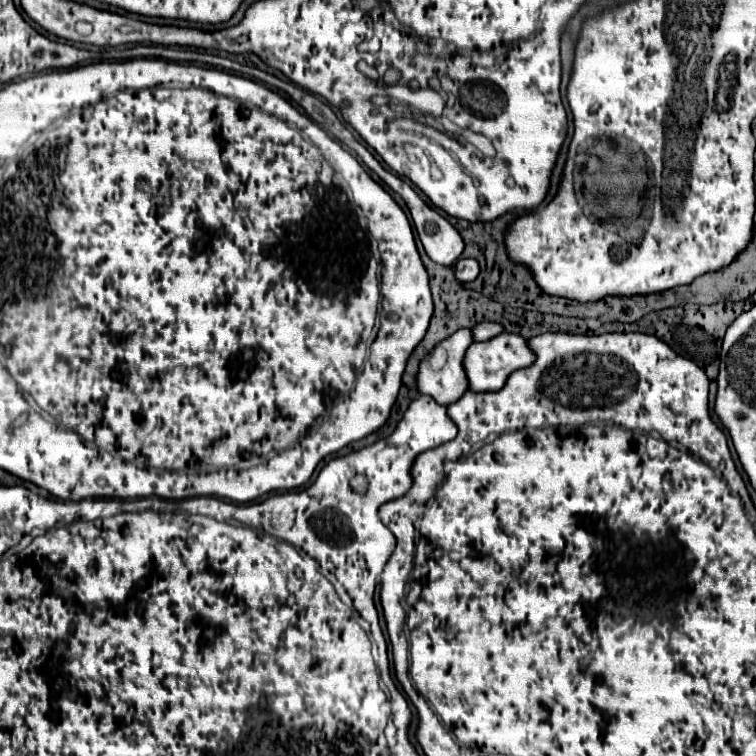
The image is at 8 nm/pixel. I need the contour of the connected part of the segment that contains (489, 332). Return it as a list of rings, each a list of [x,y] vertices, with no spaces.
[[[479,323],[473,327],[475,341],[489,341],[489,339],[501,335],[503,331],[505,331],[505,327],[501,323]]]

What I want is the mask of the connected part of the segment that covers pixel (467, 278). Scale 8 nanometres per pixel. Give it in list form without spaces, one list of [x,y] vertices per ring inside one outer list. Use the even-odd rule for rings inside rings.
[[[459,259],[455,265],[455,275],[461,283],[471,283],[479,275],[479,263],[475,259]]]

